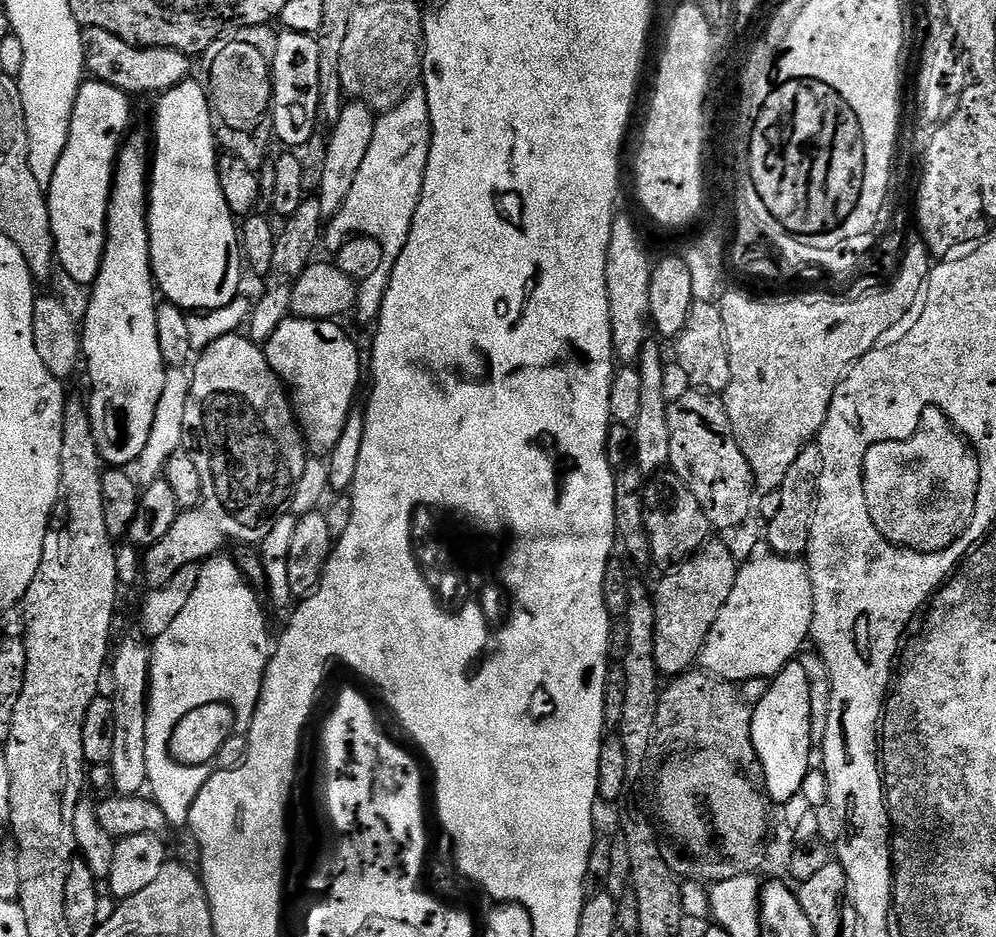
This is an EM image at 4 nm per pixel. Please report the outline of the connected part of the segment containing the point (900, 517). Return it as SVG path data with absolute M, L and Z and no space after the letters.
M930 406L923 411L914 435L890 438L872 446L864 456L863 470L868 513L892 544L916 552L940 552L949 548L973 520L980 464L938 407Z

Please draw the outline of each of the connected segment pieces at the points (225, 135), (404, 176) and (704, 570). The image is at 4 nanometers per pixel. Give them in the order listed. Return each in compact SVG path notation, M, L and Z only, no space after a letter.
M259 24L253 28L239 28L233 32L225 32L219 36L207 52L203 53L202 60L208 63L208 105L212 107L215 120L216 143L227 155L242 158L246 166L257 170L267 165L268 147L274 144L274 129L272 126L272 67L276 53L275 31L271 27Z
M417 86L408 93L408 97L397 108L390 109L377 119L374 142L370 142L370 150L366 150L366 158L362 161L362 170L358 170L358 178L354 178L354 187L350 189L343 208L327 223L327 243L329 240L333 246L339 246L354 236L369 236L379 242L385 257L389 261L395 262L406 246L414 222L414 214L420 205L424 171L430 158L431 145L430 106L423 87Z
M709 541L691 559L669 571L654 588L655 662L663 675L677 676L689 671L699 659L705 638L734 590L739 572L738 560L720 542Z

